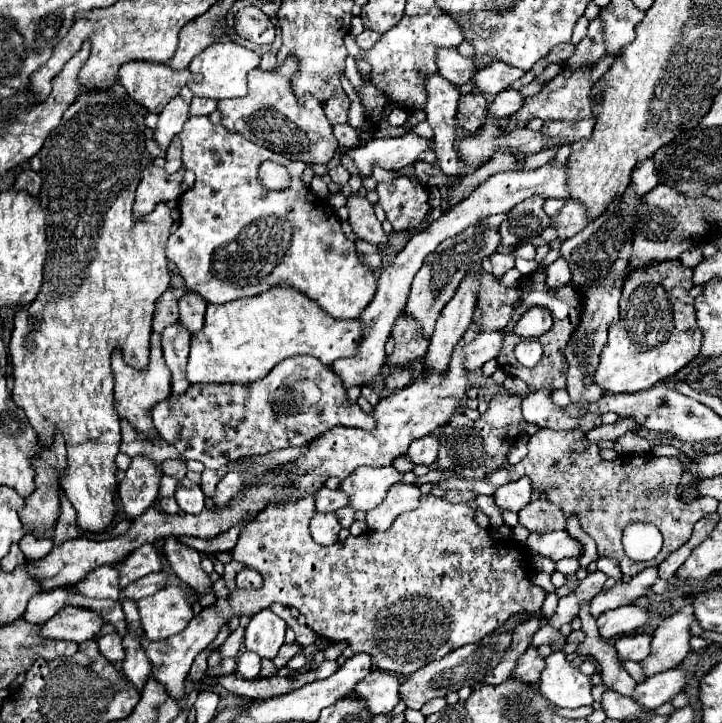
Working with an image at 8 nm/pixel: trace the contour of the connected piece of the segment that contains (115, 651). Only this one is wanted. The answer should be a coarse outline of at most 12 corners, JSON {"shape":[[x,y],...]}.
{"shape":[[120,635],[100,637],[98,649],[110,663],[124,659]]}

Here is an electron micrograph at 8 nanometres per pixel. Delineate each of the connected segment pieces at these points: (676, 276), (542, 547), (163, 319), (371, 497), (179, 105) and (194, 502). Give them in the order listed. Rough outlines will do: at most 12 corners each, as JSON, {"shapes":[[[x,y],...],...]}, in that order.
{"shapes":[[[634,269],[590,377],[638,393],[698,357],[692,269]],[[568,531],[530,533],[526,549],[552,561],[582,555]],[[170,289],[156,301],[154,331],[178,321],[178,301],[186,289]],[[358,467],[340,489],[354,509],[382,503],[402,471]],[[180,95],[162,109],[154,139],[168,149],[182,131],[190,105]],[[186,477],[178,483],[176,501],[184,513],[200,513],[204,495]]]}

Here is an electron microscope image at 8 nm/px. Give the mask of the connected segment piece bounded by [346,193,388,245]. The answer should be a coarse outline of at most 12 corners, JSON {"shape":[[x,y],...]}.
{"shape":[[360,193],[346,199],[352,231],[374,245],[388,235]]}

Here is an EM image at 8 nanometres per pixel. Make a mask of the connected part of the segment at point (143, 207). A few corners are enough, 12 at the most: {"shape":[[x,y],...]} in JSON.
{"shape":[[156,157],[142,177],[134,219],[182,195],[184,167],[172,175]]}

